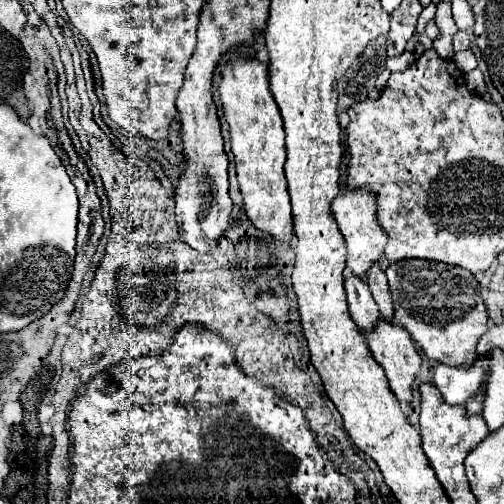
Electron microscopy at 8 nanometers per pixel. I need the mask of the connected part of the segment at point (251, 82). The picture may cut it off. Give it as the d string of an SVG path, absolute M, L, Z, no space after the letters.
M236 58L222 68L222 82L218 88L218 100L224 110L224 118L230 126L230 144L236 160L236 174L244 198L244 210L250 222L272 234L278 240L290 242L292 238L292 206L288 198L288 182L284 178L284 162L286 162L286 146L284 146L284 126L280 118L280 110L270 92L268 80L268 62L260 62L258 58Z

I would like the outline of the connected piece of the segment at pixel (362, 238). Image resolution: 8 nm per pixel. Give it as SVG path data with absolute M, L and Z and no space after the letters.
M342 188L332 202L332 214L334 214L338 228L348 246L346 266L356 276L364 276L366 270L380 258L380 254L384 252L384 246L386 246L384 228L380 226L380 222L376 222L376 194L368 194L366 190Z

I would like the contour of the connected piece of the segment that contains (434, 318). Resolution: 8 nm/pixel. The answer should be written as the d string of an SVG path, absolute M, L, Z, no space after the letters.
M410 258L410 262L392 262L388 264L386 270L390 292L392 292L392 302L394 302L394 316L392 322L404 326L412 340L420 344L424 354L436 362L448 364L448 366L464 366L472 360L476 360L476 344L480 336L486 330L488 314L486 306L480 296L480 284L476 282L474 274L460 268L460 266L448 266L442 262L424 262L420 258Z

